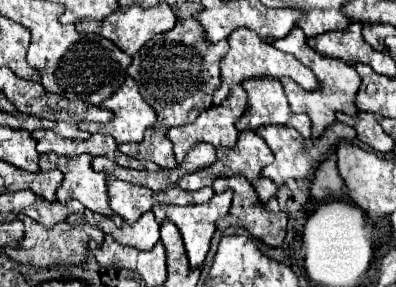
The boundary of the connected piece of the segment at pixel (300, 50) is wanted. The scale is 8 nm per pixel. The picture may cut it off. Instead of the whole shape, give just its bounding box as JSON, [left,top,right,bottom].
[268,28,360,138]

